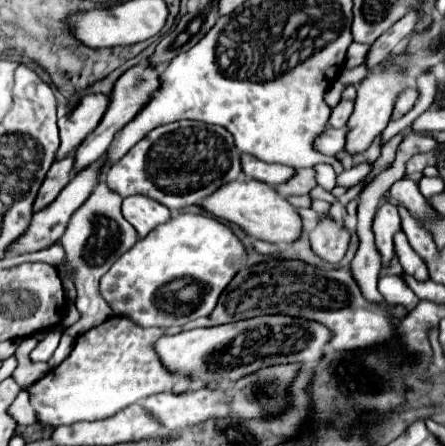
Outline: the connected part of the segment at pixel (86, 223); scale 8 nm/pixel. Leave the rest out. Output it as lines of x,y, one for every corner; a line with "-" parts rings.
101,181
93,189
89,199
73,213
69,227
67,227
65,235
61,237
61,245
65,247
67,277
71,277
71,281
75,281
75,287
77,287
75,305
81,313
81,319
75,325
65,329
65,333
71,337
83,335
87,329
101,325
107,317
113,315
111,307
103,301
103,297
99,293
99,279
139,239
135,229
121,215
121,201
123,201
123,197
119,197
119,193
115,193
113,189
107,189
105,181

